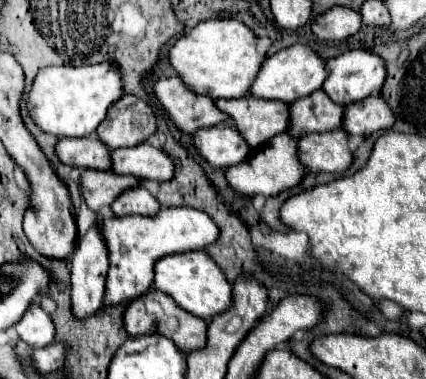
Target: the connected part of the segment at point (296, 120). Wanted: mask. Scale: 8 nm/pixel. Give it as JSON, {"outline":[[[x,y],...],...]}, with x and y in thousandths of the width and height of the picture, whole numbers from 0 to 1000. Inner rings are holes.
{"outline":[[[737,240],[676,282],[676,340],[690,367],[704,367],[723,351],[761,351],[793,340],[793,319],[803,314],[803,288],[784,277],[756,240]]]}

